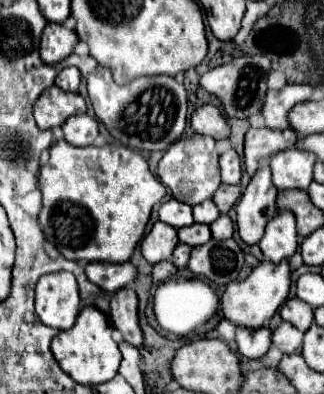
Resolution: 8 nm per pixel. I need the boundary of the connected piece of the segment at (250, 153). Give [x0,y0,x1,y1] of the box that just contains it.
[244,129,298,177]

